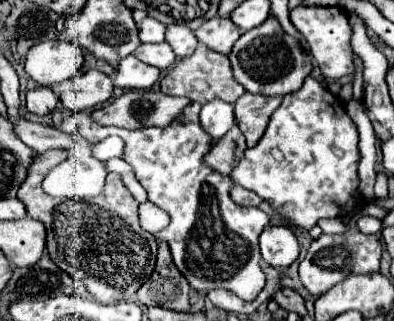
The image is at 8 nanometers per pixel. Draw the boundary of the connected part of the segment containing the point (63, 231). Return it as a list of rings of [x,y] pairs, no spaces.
[[[48,150],[48,152],[36,154],[32,158],[32,162],[30,162],[30,170],[28,170],[26,180],[22,182],[22,186],[18,190],[18,198],[24,202],[26,212],[34,220],[40,220],[46,226],[46,248],[48,248],[48,254],[50,254],[52,262],[60,270],[68,272],[78,284],[82,284],[102,304],[130,300],[130,298],[136,296],[138,288],[146,282],[146,278],[150,278],[150,274],[154,272],[158,242],[156,242],[154,234],[142,230],[142,226],[138,222],[138,202],[128,192],[122,178],[118,174],[114,174],[114,172],[108,174],[106,188],[96,198],[90,198],[90,200],[60,200],[60,198],[48,196],[40,188],[40,182],[44,180],[46,172],[52,166],[66,160],[66,156],[68,156],[68,150]]]

